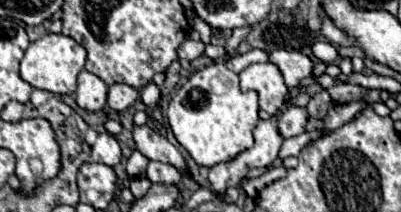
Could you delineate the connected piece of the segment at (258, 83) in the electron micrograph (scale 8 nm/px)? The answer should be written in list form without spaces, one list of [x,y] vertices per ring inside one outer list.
[[[254,63],[240,73],[240,91],[256,91],[260,107],[274,115],[288,93],[282,73],[272,63]]]

